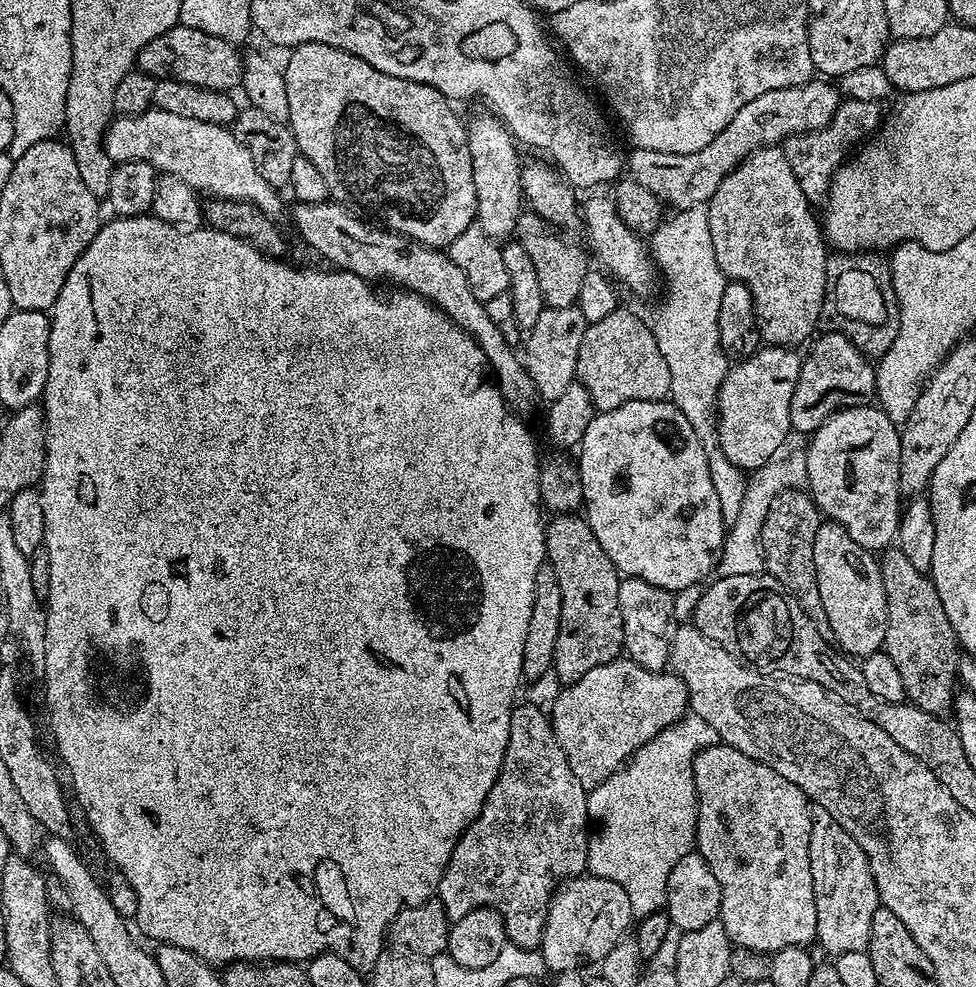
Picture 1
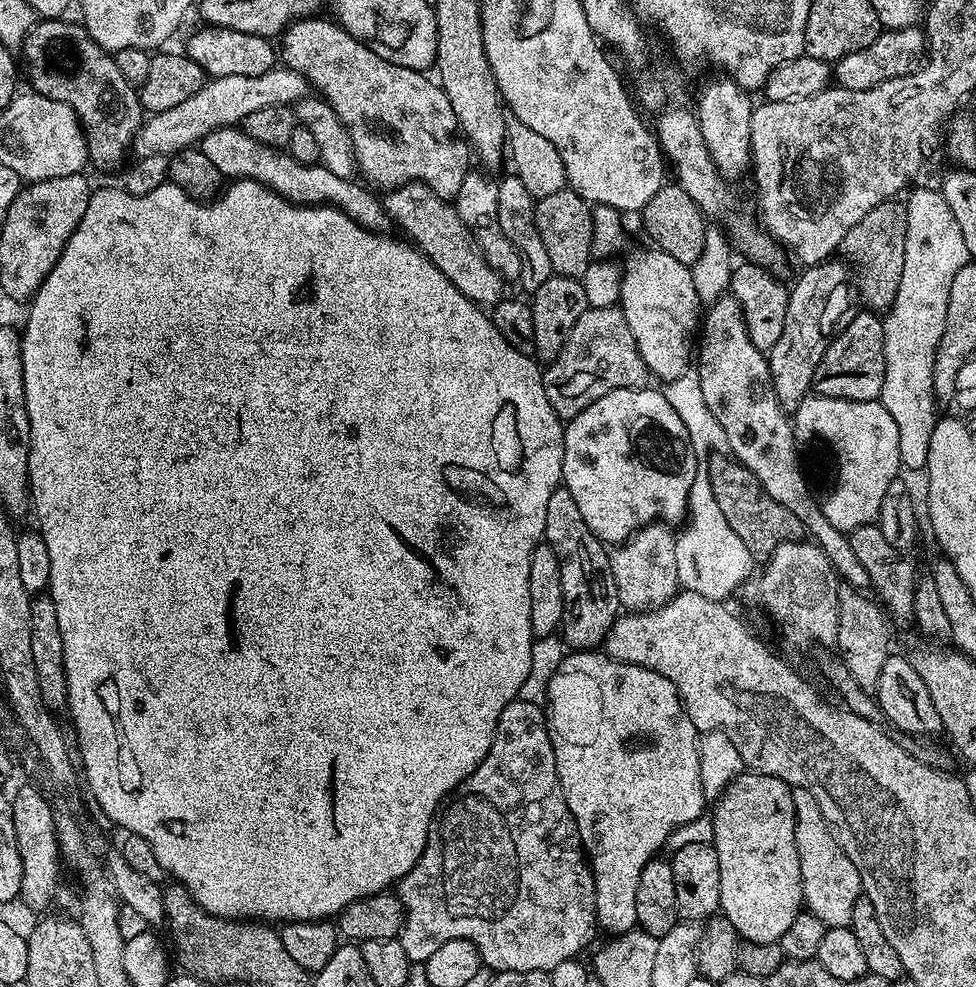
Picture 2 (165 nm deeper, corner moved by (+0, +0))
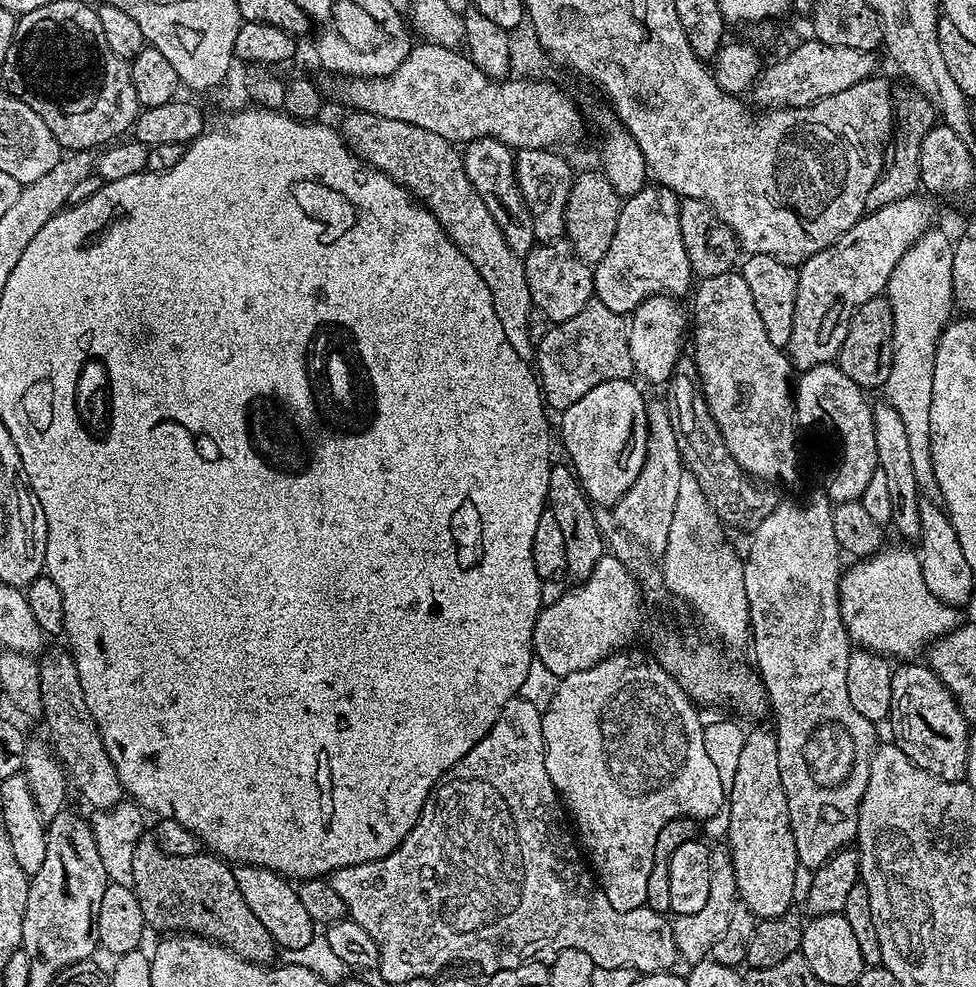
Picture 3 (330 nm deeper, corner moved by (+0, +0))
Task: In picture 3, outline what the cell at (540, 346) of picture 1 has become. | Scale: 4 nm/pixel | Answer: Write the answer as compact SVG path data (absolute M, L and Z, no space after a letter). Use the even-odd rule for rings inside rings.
M561 238L551 242L537 243L535 248L523 257L526 270L526 286L530 286L532 307L542 310L552 324L560 324L563 320L574 318L582 306L586 306L594 296L593 265L587 264L568 243Z

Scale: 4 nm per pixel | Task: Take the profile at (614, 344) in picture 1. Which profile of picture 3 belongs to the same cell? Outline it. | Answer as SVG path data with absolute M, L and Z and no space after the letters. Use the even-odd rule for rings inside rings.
M595 298L589 300L574 318L563 320L560 324L552 324L548 333L535 345L534 368L538 373L541 389L544 393L544 402L549 409L563 410L574 406L586 390L598 386L607 380L622 380L633 375L630 356L630 342L628 341L629 321L610 306L602 306L602 302Z

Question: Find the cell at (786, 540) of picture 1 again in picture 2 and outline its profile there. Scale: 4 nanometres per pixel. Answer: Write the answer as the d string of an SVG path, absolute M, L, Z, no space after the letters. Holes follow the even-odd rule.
M724 454L713 455L706 465L706 471L712 478L714 498L718 498L718 507L722 509L726 522L730 522L730 530L734 530L734 534L746 542L746 550L750 550L752 557L767 558L779 544L786 540L799 540L805 535L804 524L798 522L798 518L794 518L786 506L778 506L778 502L766 494L752 471L733 462L727 455L720 455Z

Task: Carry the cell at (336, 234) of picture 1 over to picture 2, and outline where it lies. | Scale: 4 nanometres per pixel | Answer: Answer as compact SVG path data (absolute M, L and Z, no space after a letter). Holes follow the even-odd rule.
M233 126L231 128L219 128L198 145L200 152L218 166L221 177L232 180L253 180L262 186L266 186L272 192L277 192L282 198L286 198L291 204L310 204L313 206L331 206L346 213L354 222L358 222L369 232L383 233L390 221L388 213L384 210L384 205L379 199L375 200L367 187L362 188L356 184L355 179L347 180L338 178L325 168L323 163L303 164L298 162L287 151L271 148L258 138L250 138L250 134L244 132L243 127Z

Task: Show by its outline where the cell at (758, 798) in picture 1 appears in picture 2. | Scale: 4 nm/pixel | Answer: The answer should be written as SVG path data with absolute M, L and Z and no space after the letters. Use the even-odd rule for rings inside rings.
M744 770L731 781L720 796L716 809L710 812L712 842L718 854L720 875L720 912L734 926L741 940L777 943L790 922L798 918L804 903L802 870L798 862L798 846L794 842L794 798L792 788L777 776Z

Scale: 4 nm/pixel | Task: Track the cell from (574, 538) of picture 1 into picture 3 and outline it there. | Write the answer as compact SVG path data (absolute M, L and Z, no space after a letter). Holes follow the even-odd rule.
M553 463L548 483L547 511L554 514L558 527L562 530L562 538L566 538L567 575L573 576L573 581L583 582L598 566L598 562L606 554L606 536L599 526L594 513L594 505L584 493L580 479L567 463Z

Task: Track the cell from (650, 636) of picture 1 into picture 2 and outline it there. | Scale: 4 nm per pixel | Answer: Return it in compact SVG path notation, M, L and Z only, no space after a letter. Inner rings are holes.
M653 522L639 528L624 543L611 549L608 561L618 598L625 609L655 610L672 599L680 588L676 536L667 523Z

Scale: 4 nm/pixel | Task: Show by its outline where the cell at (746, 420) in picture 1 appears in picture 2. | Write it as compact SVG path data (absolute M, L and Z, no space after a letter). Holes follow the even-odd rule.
M829 258L821 264L805 267L796 285L791 285L782 338L778 338L772 351L767 353L772 389L784 411L789 414L795 413L798 405L813 391L812 379L818 370L818 362L822 362L822 354L826 354L832 337L849 315L852 298L854 302L852 272L843 263L848 265L843 259Z

